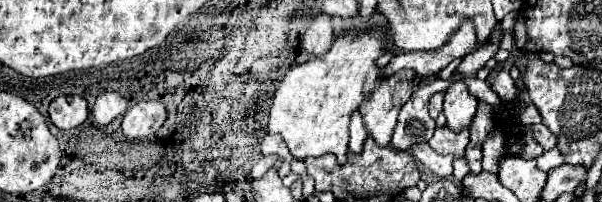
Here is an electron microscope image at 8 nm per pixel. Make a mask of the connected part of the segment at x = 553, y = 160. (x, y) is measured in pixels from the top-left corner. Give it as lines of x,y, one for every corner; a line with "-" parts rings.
557,147
545,151
541,157
537,157
537,167
543,169
543,171
551,171
553,167
557,167
557,165
561,165
561,163
563,163
563,155
559,153

